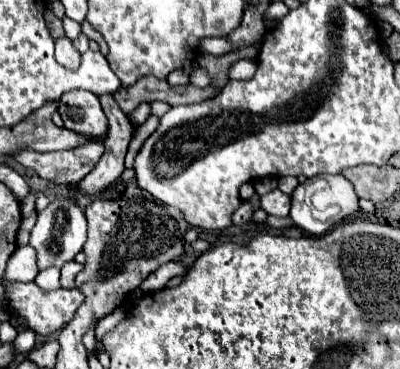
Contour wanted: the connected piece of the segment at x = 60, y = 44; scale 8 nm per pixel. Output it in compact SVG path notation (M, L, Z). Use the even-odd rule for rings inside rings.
M62 37L62 39L56 41L56 53L54 53L54 57L58 59L58 63L60 63L62 67L72 69L72 71L78 69L78 65L80 65L80 53L74 51L72 41L66 39L66 37Z

